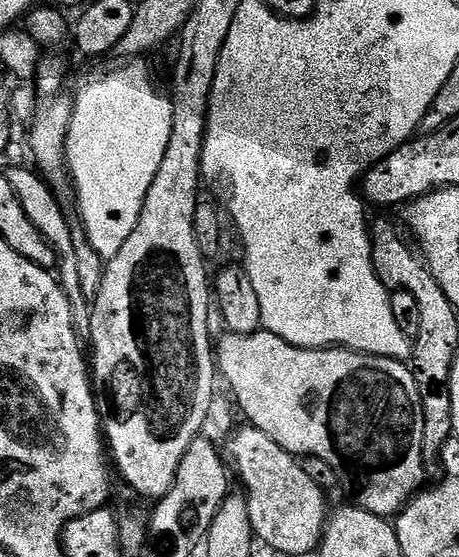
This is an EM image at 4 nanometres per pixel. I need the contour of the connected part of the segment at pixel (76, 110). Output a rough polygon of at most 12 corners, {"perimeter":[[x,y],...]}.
{"perimeter":[[143,60],[73,98],[67,169],[104,260],[137,228],[171,99]]}

